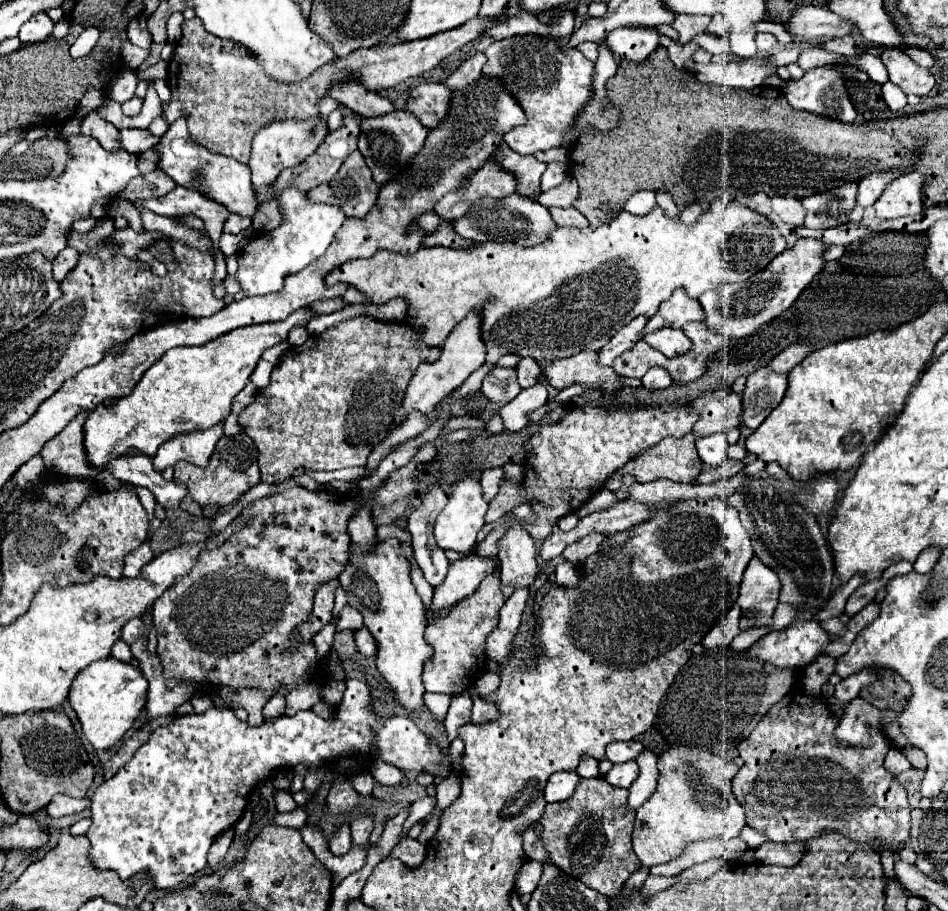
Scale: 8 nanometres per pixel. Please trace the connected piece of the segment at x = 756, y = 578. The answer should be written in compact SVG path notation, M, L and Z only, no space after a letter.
M757 556L749 562L741 590L739 590L739 608L745 616L741 616L741 630L749 630L751 626L765 626L771 624L771 616L779 604L781 580L771 568L765 568Z

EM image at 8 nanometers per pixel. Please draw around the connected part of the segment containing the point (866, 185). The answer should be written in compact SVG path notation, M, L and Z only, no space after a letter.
M883 172L883 174L871 174L871 176L863 178L859 182L859 188L857 188L857 204L861 204L863 208L873 206L875 200L877 200L877 196L897 176L901 176L901 172Z

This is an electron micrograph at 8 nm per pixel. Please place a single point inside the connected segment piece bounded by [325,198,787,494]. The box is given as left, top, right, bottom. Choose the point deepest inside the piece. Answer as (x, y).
(571, 293)

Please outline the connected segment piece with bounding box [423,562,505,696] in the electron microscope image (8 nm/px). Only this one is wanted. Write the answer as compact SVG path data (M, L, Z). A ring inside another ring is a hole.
M499 562L493 574L489 574L477 588L477 592L457 604L449 612L449 616L431 622L425 630L425 640L433 648L433 658L425 664L423 670L423 684L427 692L439 692L447 696L457 696L465 692L469 686L477 682L479 676L487 672L487 654L485 654L485 640L499 624L499 610L505 604L505 596L501 594L501 580L499 580Z

